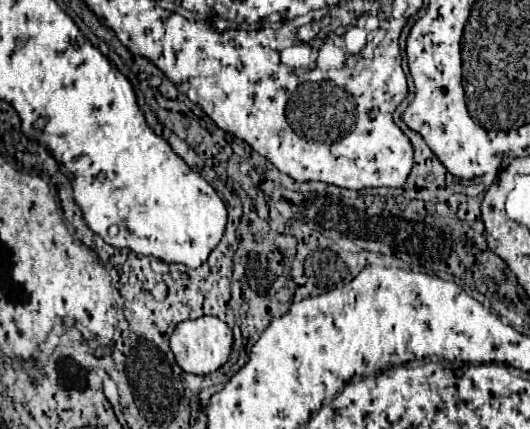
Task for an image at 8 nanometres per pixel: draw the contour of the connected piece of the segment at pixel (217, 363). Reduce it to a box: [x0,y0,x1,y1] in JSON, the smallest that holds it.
[170,315,232,375]

